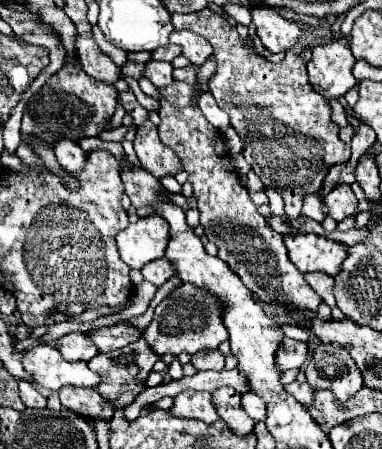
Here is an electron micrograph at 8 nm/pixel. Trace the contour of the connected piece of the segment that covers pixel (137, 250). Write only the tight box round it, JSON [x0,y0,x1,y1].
[116,215,168,269]

